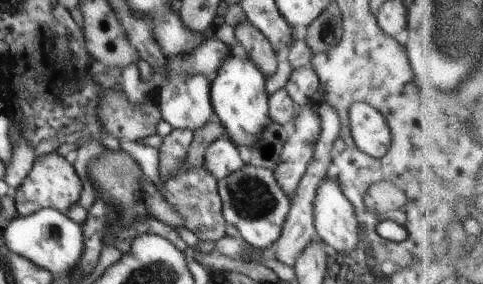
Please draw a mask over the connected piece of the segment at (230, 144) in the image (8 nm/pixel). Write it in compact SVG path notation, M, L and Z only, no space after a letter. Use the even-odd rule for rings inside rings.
M225 136L212 142L204 155L204 166L217 180L229 176L245 165L234 142Z

